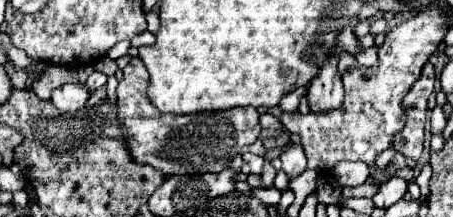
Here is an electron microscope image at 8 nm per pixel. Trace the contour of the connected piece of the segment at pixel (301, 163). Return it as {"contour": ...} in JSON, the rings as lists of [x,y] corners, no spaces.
{"contour":[[[288,143],[280,155],[280,161],[282,171],[286,171],[288,177],[298,177],[306,169],[306,155],[298,143]]]}

